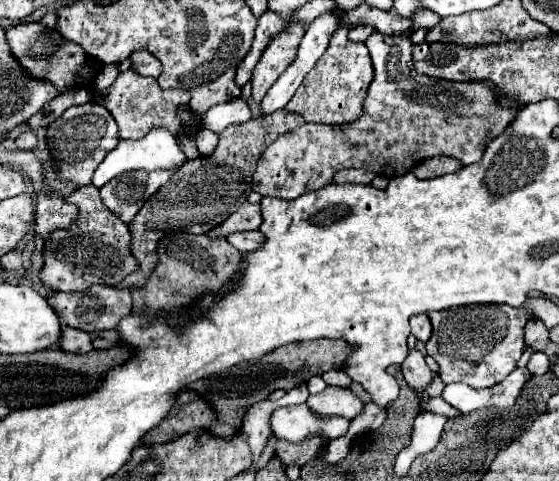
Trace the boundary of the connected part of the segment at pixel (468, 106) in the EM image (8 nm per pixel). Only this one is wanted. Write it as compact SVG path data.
M374 32L364 44L368 46L374 62L374 82L370 84L368 96L364 100L364 114L354 124L304 124L280 136L258 160L252 180L254 192L262 196L292 200L306 192L316 192L318 188L324 188L326 184L330 184L334 172L342 168L364 168L378 176L394 178L410 172L414 164L432 156L450 156L466 166L482 158L486 148L484 134L490 132L490 138L496 138L514 120L518 112L512 108L500 108L496 104L496 96L480 82L446 82L414 72L412 42L408 38Z

